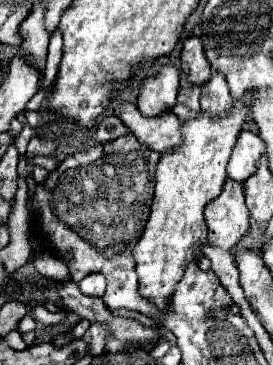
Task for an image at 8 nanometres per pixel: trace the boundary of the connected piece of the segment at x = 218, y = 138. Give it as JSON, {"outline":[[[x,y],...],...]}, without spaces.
{"outline":[[[249,96],[241,108],[233,108],[229,114],[219,118],[207,112],[199,112],[195,120],[187,120],[183,124],[183,146],[161,154],[155,172],[157,184],[151,216],[145,224],[143,236],[133,248],[139,274],[139,294],[153,300],[153,304],[161,310],[167,310],[167,304],[175,294],[175,284],[179,284],[183,278],[187,264],[203,254],[201,246],[207,242],[203,210],[223,190],[223,184],[227,180],[225,168],[231,150],[245,120],[251,116],[247,104]]]}

